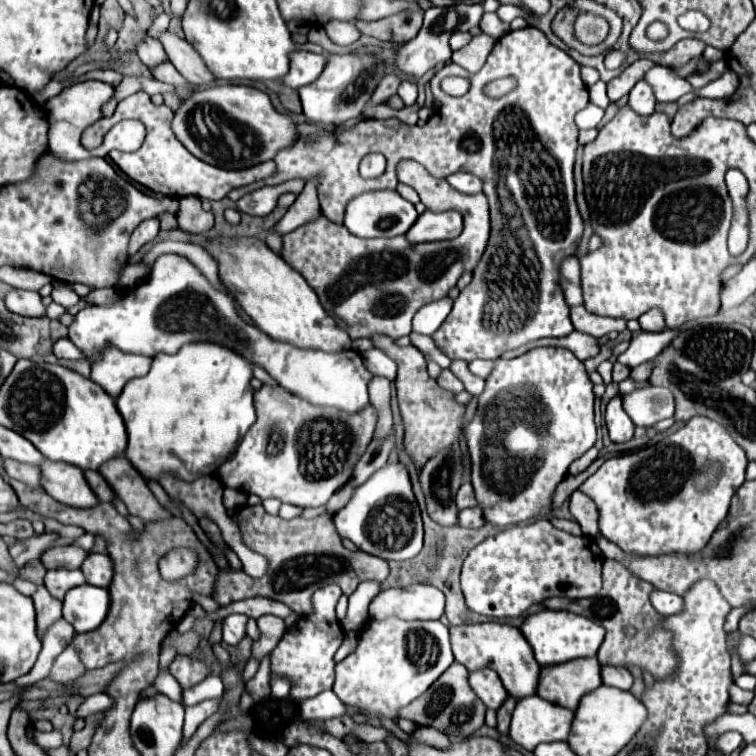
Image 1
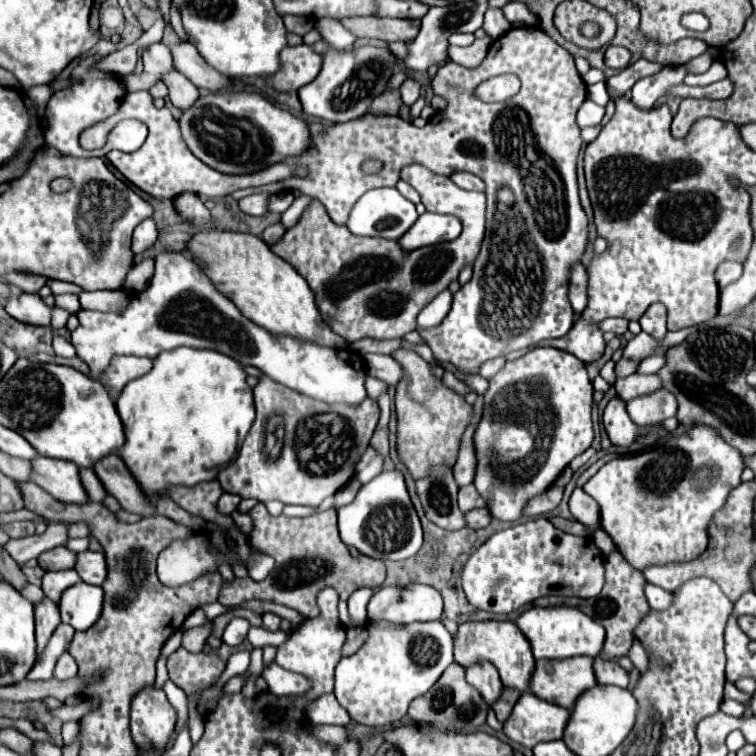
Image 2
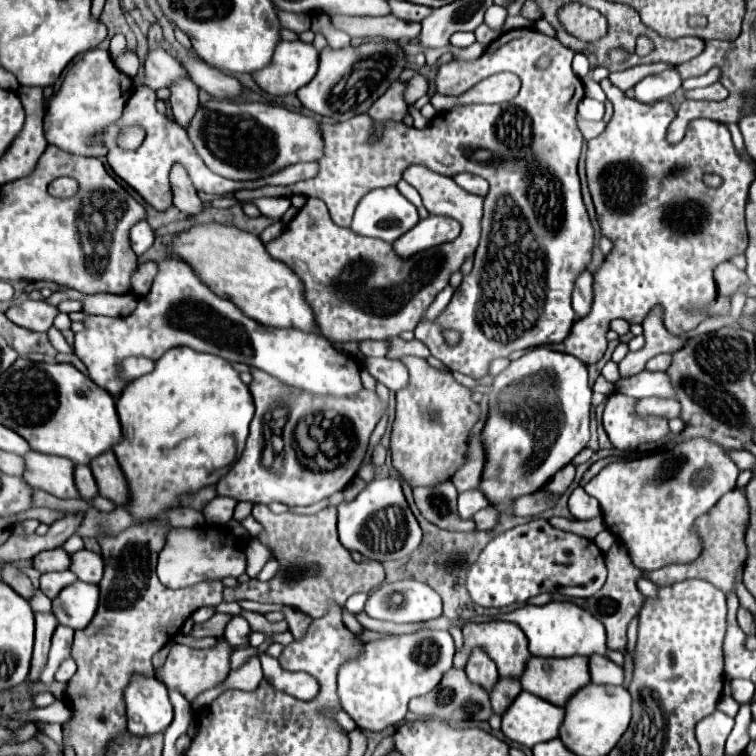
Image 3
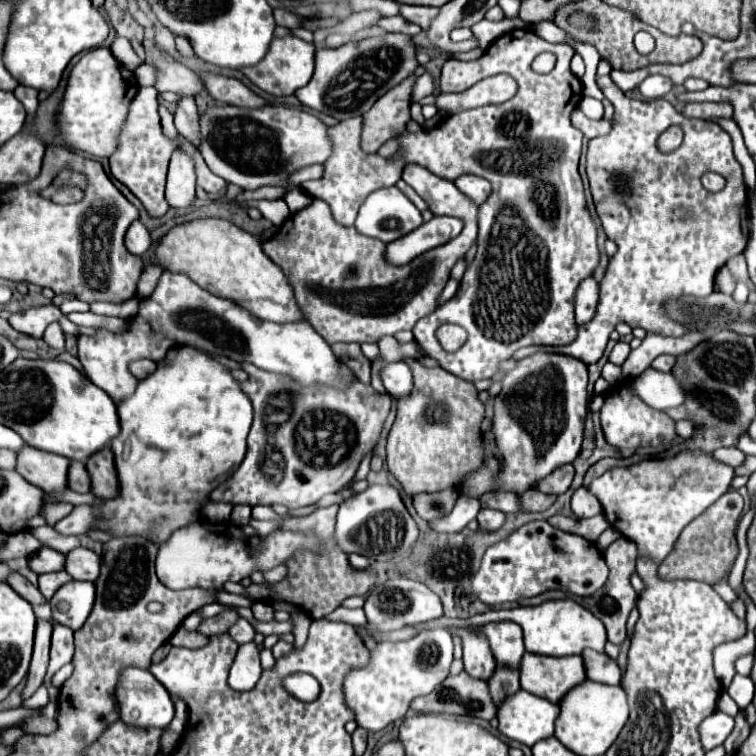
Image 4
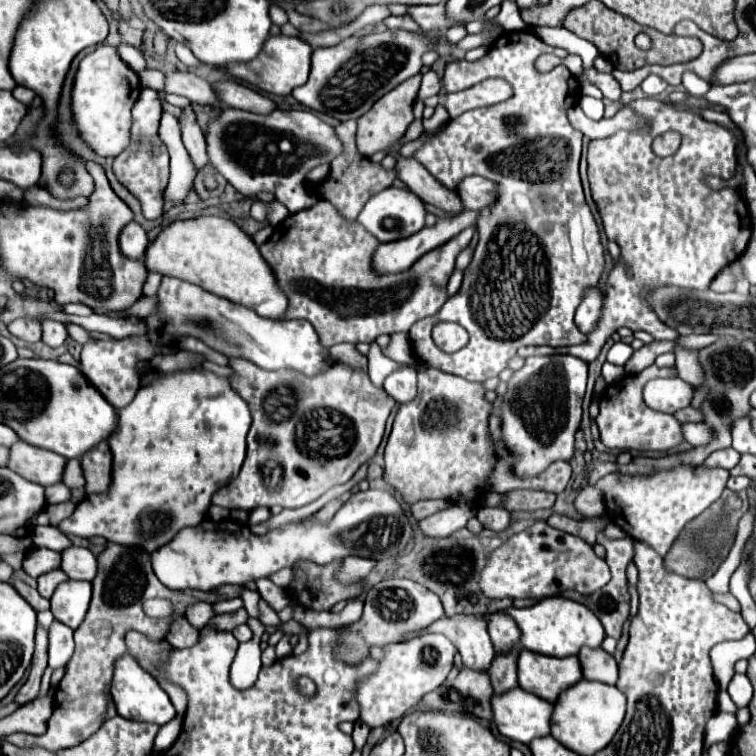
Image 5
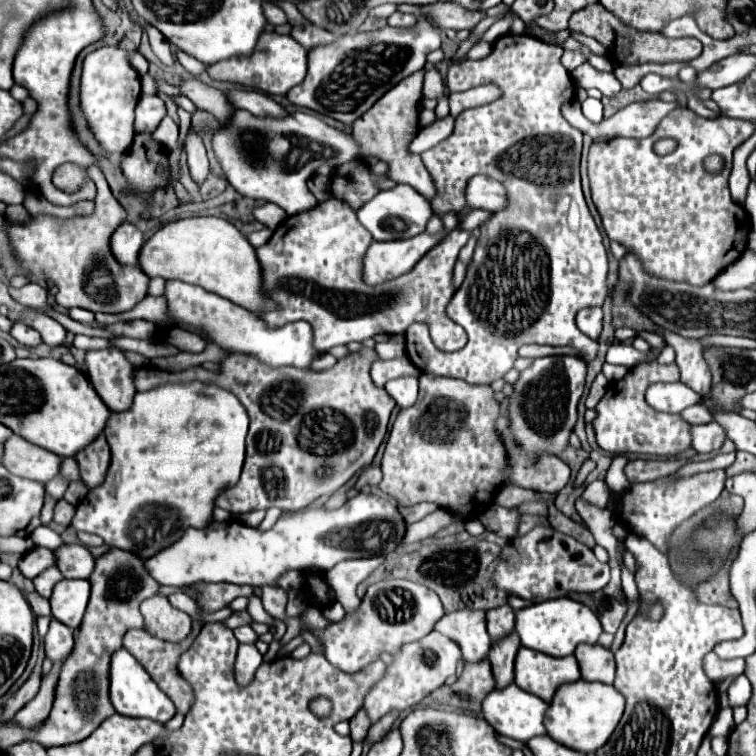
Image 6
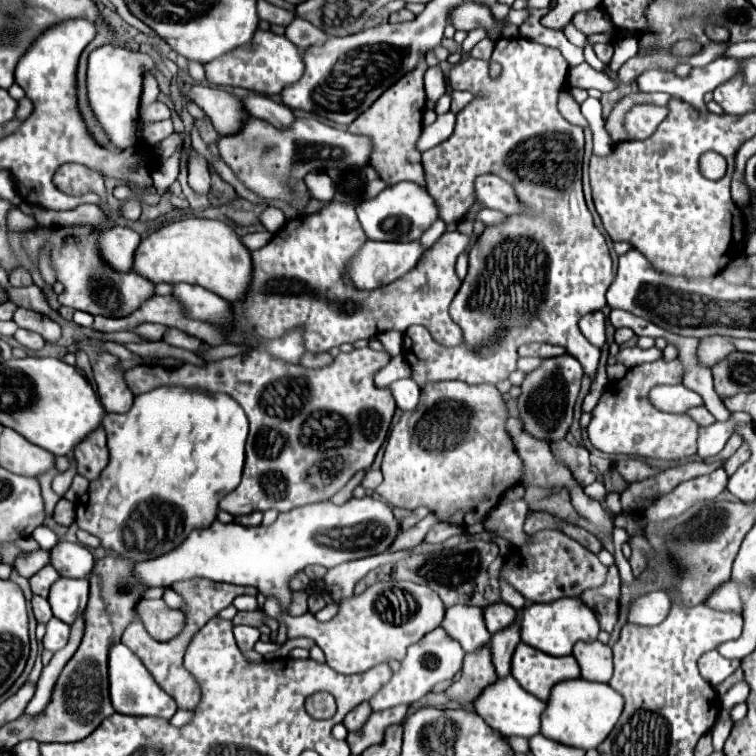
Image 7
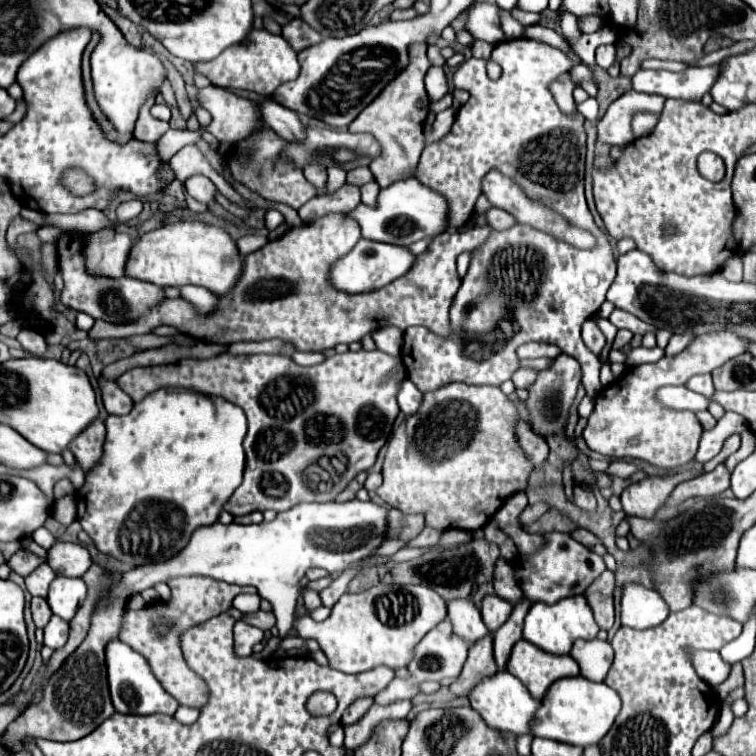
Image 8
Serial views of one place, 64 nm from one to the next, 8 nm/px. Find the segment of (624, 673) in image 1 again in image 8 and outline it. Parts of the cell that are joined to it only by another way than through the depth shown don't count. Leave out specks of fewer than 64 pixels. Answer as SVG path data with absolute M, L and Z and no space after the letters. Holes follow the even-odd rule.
M598 638L596 640L576 640L570 656L576 658L576 662L580 666L580 676L584 676L592 682L604 682L606 680L608 670L612 666L612 646L610 646L610 642L602 642Z

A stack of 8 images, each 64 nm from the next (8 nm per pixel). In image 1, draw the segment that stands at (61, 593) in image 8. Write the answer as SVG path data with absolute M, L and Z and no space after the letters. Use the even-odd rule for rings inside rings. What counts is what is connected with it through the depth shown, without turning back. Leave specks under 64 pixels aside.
M76 586L64 598L62 616L74 626L76 632L96 630L110 612L110 592L98 586Z

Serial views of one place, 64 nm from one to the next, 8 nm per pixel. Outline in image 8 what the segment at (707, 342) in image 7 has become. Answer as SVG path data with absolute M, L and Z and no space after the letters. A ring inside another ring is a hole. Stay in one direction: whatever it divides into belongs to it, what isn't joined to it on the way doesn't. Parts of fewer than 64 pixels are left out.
M704 334L694 338L690 346L682 350L678 356L664 356L654 364L640 364L628 368L624 376L608 384L596 396L594 412L590 414L588 426L584 428L586 444L590 446L590 450L600 452L604 456L638 458L654 466L662 466L666 470L674 470L678 466L688 464L696 456L702 426L696 420L694 412L678 412L664 408L656 402L654 394L660 386L686 384L686 380L694 374L712 372L726 360L746 352L746 344L748 340L742 340L736 334Z

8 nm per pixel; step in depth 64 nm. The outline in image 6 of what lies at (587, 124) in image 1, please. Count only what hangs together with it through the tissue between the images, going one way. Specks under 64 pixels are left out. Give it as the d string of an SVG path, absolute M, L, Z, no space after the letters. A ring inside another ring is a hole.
M588 98L588 100L584 100L582 102L582 112L592 122L600 122L600 120L603 120L603 104L599 99Z

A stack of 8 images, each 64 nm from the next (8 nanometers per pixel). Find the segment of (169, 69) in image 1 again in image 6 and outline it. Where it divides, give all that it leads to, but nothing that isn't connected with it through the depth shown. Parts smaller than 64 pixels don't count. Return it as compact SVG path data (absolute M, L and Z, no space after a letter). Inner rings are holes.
M190 128L186 132L186 138L184 138L184 150L186 150L186 156L188 156L188 168L190 168L190 176L194 182L204 182L206 176L208 176L208 156L206 156L206 148L204 148L204 142L200 138L200 134Z

